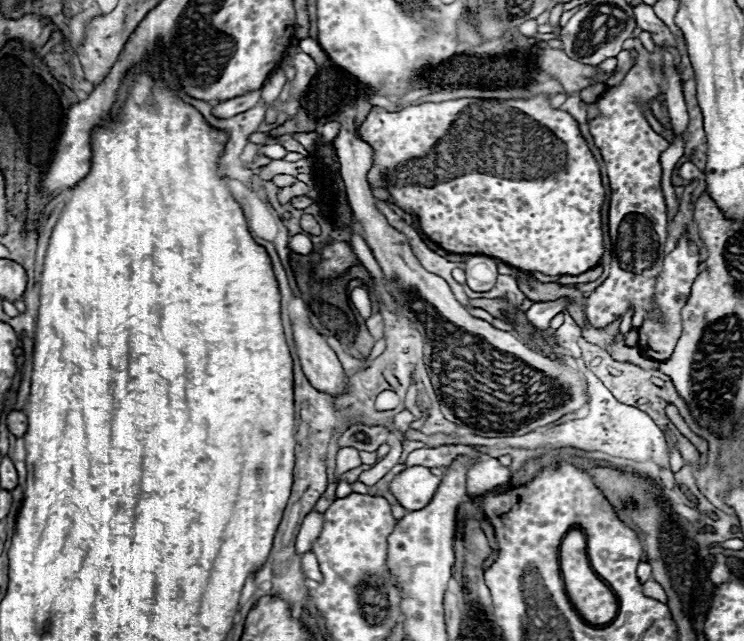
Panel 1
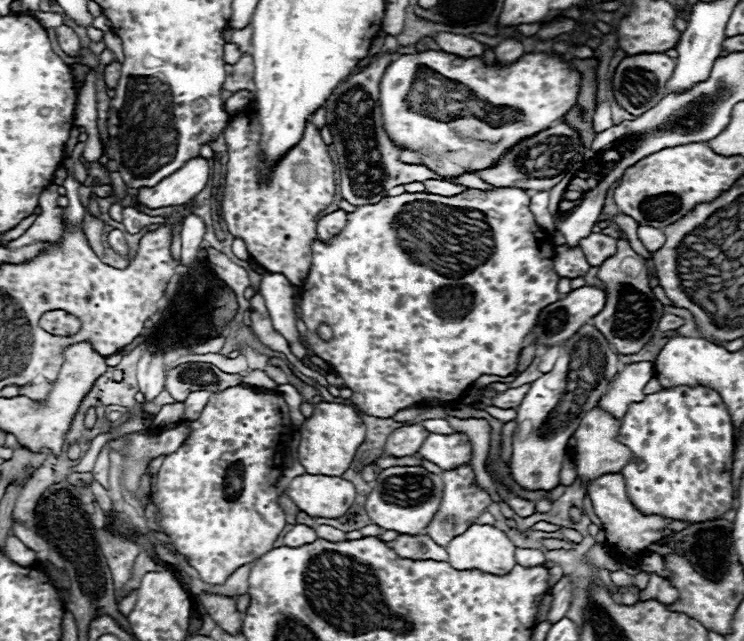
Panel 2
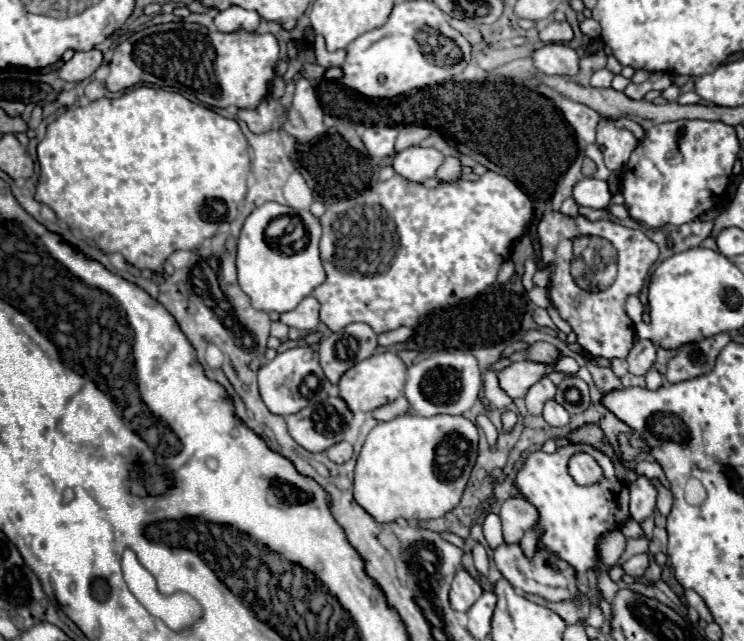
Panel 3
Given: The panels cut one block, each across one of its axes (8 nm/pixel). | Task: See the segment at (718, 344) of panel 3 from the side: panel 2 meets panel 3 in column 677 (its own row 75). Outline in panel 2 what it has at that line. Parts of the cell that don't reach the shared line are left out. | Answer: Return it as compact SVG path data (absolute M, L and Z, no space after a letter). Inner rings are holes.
M388 52L378 58L374 57L372 62L358 74L342 80L332 94L326 100L326 122L330 122L330 130L334 136L334 146L338 154L338 166L342 170L342 196L354 206L360 204L376 204L380 202L386 192L394 186L408 184L408 182L424 182L424 180L452 180L458 184L464 184L466 188L480 188L480 190L492 190L490 184L480 180L476 174L460 174L458 178L446 178L438 176L430 168L422 164L404 164L400 162L400 152L402 148L396 146L386 130L384 130L384 120L382 120L382 110L380 110L380 78L384 74L386 66L390 63L394 52Z

